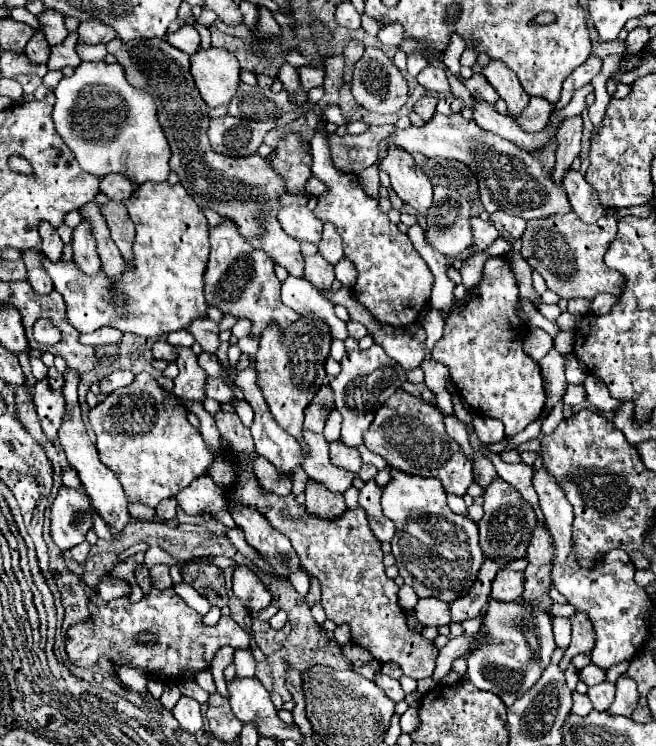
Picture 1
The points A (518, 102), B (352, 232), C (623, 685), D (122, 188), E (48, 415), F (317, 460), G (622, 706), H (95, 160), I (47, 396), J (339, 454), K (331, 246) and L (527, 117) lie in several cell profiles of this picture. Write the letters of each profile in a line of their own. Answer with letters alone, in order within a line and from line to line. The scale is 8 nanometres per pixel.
A
B
C G
D
E I
F
H
J
K
L

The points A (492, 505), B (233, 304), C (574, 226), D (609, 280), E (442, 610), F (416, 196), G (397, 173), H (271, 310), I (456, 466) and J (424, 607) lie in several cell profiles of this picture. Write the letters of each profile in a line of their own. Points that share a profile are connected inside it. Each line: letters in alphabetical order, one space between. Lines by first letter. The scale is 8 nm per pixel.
A
B H
C D
E J
F G
I

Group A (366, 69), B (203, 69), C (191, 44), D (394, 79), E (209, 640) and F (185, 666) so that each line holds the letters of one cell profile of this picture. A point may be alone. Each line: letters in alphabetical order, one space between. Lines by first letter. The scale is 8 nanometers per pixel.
A D
B
C
E F

